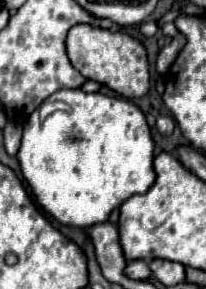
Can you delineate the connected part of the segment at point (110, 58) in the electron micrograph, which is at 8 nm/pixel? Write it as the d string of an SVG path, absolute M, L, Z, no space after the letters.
M79 23L79 25L71 27L65 43L67 43L67 55L71 59L71 65L83 77L97 81L127 99L143 97L149 91L147 49L131 35L113 31L113 29L95 27L89 23Z

